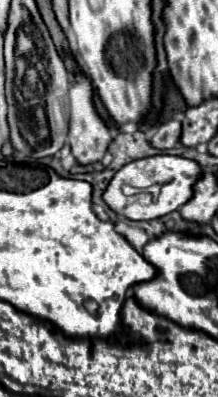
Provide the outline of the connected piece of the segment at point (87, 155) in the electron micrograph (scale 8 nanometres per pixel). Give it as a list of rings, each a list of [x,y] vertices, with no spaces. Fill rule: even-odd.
[[[76,72],[70,84],[70,92],[68,92],[68,100],[70,100],[70,146],[72,146],[72,154],[76,156],[76,160],[80,164],[94,164],[98,160],[102,160],[102,156],[108,150],[108,144],[114,140],[110,134],[110,128],[106,126],[106,122],[100,118],[96,106],[94,106],[94,86],[92,80],[86,72]]]

